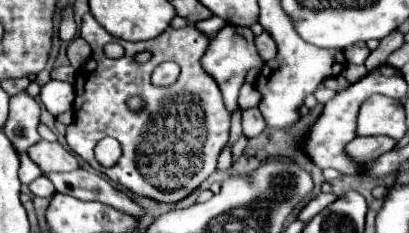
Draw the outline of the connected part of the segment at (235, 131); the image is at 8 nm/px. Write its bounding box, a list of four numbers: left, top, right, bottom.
[227,106,242,146]

